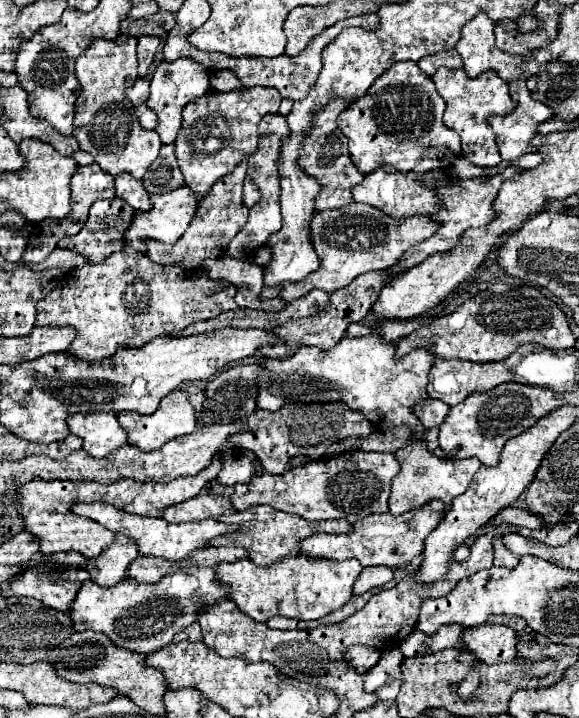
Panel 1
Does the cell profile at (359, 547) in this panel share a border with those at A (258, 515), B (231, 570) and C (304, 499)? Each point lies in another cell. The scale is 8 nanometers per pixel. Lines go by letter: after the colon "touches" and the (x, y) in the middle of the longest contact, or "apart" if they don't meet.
A: touches (322, 532)
B: touches (333, 559)
C: touches (370, 514)

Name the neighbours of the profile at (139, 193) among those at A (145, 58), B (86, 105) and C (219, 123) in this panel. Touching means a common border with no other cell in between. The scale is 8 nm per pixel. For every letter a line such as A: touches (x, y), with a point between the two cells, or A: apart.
A: apart
B: touches (129, 174)
C: apart

